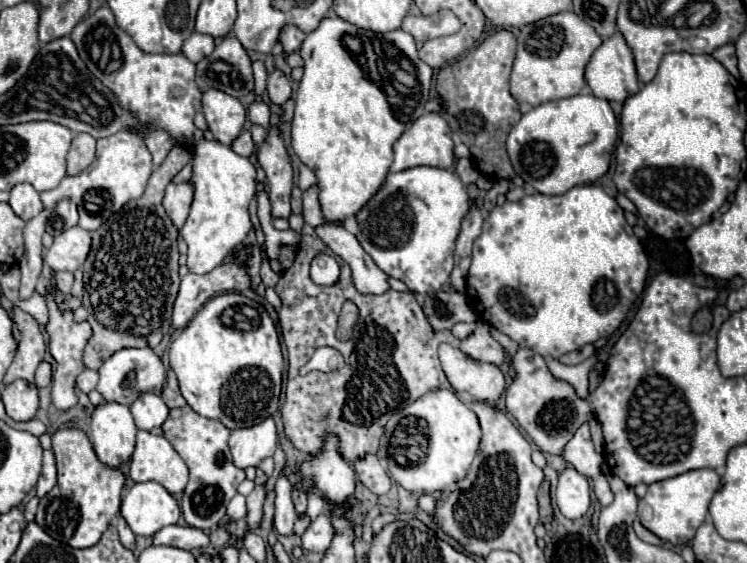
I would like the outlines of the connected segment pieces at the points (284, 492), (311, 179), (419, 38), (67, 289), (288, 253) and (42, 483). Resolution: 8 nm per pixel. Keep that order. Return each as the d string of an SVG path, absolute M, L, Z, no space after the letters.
M279 471L277 481L275 481L275 519L273 519L273 525L285 537L293 535L293 523L297 519L291 491L293 491L293 487L291 487L285 471Z
M298 163L299 169L299 181L297 186L301 190L307 190L309 187L315 185L317 183L317 178L315 172L312 169L309 169L303 163Z
M443 9L443 11L435 13L433 17L423 17L423 15L413 17L413 15L407 15L403 19L401 29L407 31L409 35L413 35L417 43L423 43L427 39L453 35L455 31L461 29L461 23L459 23L459 19L451 11Z
M57 273L55 283L63 291L65 299L69 299L71 297L71 285L73 285L73 273Z
M281 245L281 249L279 249L279 263L281 263L281 267L287 269L287 267L291 267L293 261L295 261L295 247Z
M51 451L43 453L43 469L37 483L37 497L43 497L49 493L57 483L57 469L55 469L55 455Z

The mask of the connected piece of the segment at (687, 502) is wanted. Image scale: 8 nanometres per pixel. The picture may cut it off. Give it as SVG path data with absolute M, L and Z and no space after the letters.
M713 469L687 471L683 475L659 483L651 483L647 495L639 499L637 517L645 529L655 533L665 543L671 543L675 547L685 547L691 543L695 531L705 521L709 501L713 499L719 485L721 485L721 477Z

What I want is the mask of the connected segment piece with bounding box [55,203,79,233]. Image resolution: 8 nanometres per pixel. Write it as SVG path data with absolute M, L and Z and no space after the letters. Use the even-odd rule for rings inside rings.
M75 203L75 207L55 207L59 213L63 213L65 217L60 217L63 220L63 231L67 231L67 229L71 229L71 227L79 227L79 207ZM69 219L69 223L65 223ZM77 219L77 221L75 221Z

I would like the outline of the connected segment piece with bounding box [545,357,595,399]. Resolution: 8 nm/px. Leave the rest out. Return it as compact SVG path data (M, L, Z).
M593 357L587 359L587 361L583 361L583 363L579 363L579 365L573 365L573 367L563 365L563 363L559 363L557 359L545 359L545 363L547 363L549 371L551 371L557 379L563 379L563 381L571 383L571 385L575 387L575 393L577 393L581 399L585 399L585 397L589 395L589 391L587 391L587 389L589 389L587 375L589 375L589 371L591 371L591 367L593 367L593 363L595 363Z

